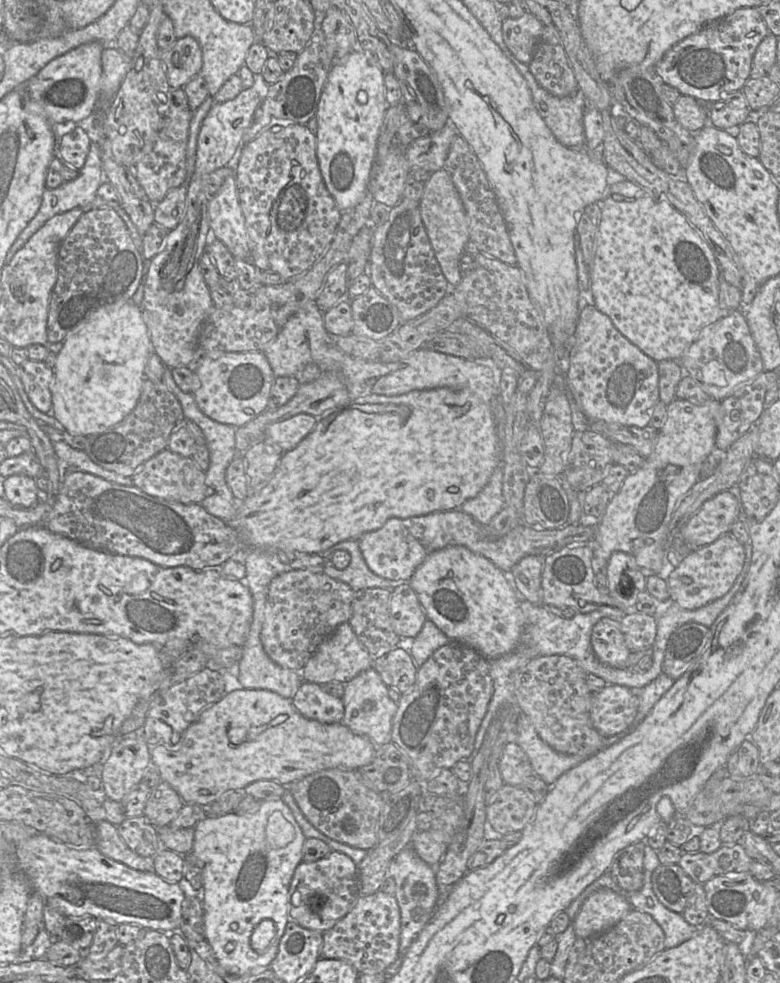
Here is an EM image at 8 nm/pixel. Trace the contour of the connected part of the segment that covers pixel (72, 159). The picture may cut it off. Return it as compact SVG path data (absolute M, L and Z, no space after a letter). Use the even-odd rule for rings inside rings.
M76 126L61 138L59 145L56 145L55 139L55 158L61 159L63 164L80 171L89 153L90 143L88 132L81 126Z

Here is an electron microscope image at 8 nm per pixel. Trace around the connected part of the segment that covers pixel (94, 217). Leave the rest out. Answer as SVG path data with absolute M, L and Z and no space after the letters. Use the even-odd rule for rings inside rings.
M99 207L84 212L59 246L57 281L48 306L48 342L63 342L80 330L101 306L130 301L139 285L142 270L143 257L115 210Z

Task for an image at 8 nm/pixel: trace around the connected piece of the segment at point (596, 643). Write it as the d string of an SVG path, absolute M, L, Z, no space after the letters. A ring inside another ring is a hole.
M611 618L600 619L591 633L591 646L598 660L612 668L626 668L631 651L627 648L620 622Z

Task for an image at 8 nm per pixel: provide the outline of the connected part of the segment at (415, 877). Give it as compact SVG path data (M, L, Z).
M410 845L392 860L388 875L396 882L394 896L401 913L399 955L403 955L433 918L439 905L440 887L436 881L435 868L423 861Z

